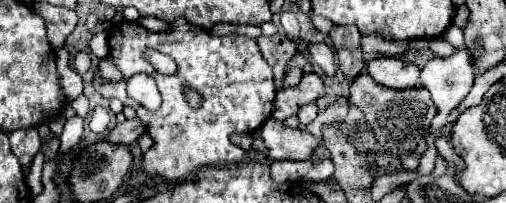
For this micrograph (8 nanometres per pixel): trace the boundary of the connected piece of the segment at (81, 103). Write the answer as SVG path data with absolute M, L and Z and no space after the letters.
M84 94L78 96L75 100L73 100L70 105L75 110L78 116L85 118L89 112L89 101Z

